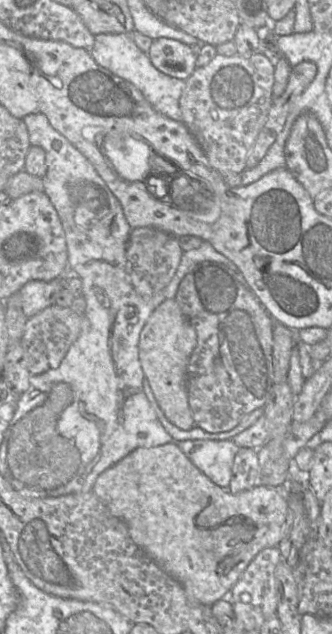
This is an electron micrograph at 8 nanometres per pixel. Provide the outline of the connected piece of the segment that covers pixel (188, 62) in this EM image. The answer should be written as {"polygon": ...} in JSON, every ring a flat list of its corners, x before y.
{"polygon":[[170,38,154,39,147,56,157,70,181,80,186,80,197,68,191,47]]}

